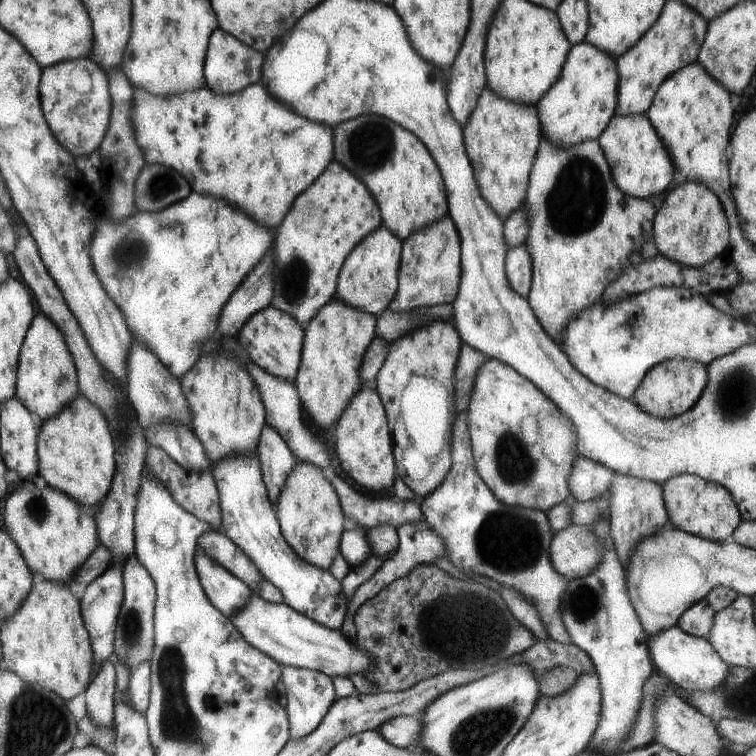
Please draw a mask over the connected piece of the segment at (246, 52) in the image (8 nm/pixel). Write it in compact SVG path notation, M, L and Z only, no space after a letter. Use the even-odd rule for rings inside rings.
M220 27L210 35L209 45L204 60L204 80L206 87L218 94L230 94L230 92L240 92L248 84L256 84L262 78L262 66L264 66L265 54L258 52L250 46L246 46L235 36L224 32Z

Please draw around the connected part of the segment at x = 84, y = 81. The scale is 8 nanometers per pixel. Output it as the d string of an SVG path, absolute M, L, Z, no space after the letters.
M90 58L67 60L44 67L40 82L42 112L54 138L72 156L88 156L99 150L112 112L112 95L107 72Z

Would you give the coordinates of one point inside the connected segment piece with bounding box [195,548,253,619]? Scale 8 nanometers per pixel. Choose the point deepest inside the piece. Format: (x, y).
(228, 593)

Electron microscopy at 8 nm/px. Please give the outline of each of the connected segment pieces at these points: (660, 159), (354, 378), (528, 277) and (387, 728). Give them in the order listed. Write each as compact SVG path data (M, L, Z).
M645 114L614 115L598 138L598 144L612 170L614 184L628 196L652 198L664 192L673 181L674 162L656 130Z
M334 298L304 327L302 358L295 385L306 416L315 428L331 428L336 424L348 402L365 386L360 380L360 366L368 345L376 336L376 325L374 314Z
M525 243L508 249L505 270L512 290L527 298L531 289L533 270L532 258L530 258L530 252Z
M396 716L384 722L378 732L390 744L398 748L414 748L416 751L422 750L418 747L420 736L422 736L422 722L415 716Z

